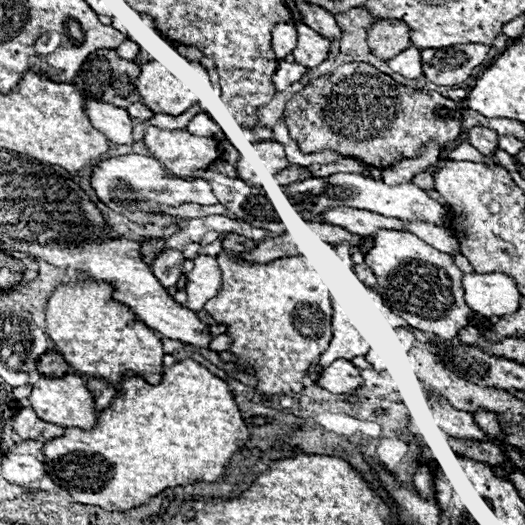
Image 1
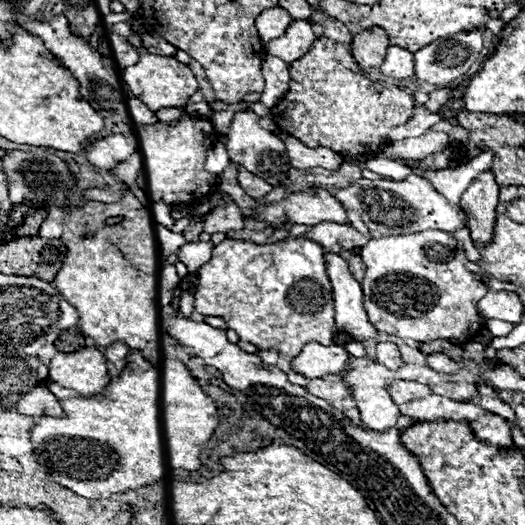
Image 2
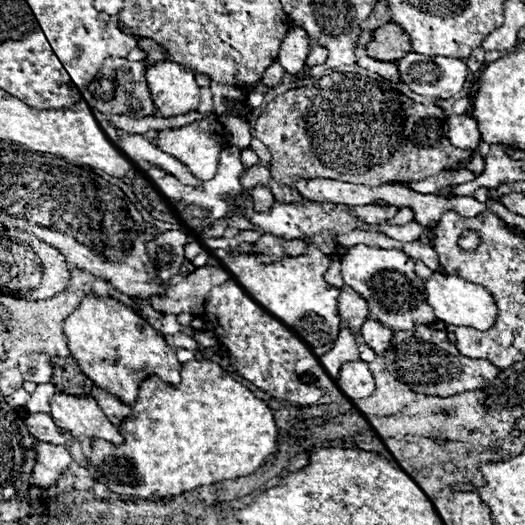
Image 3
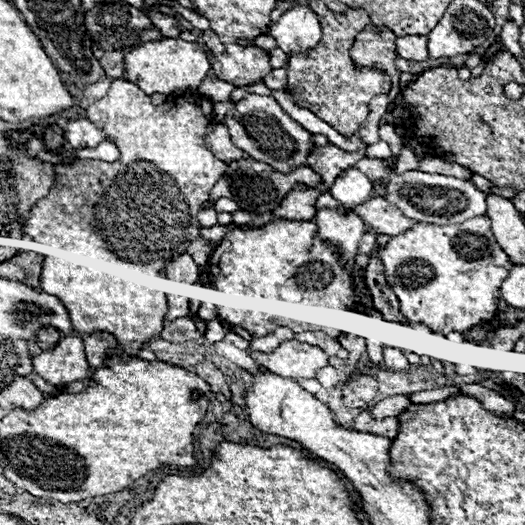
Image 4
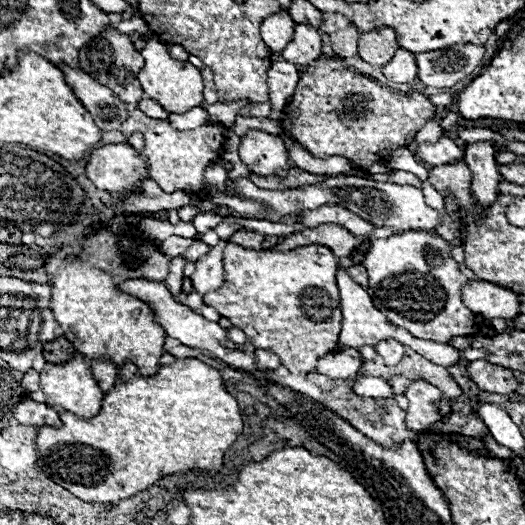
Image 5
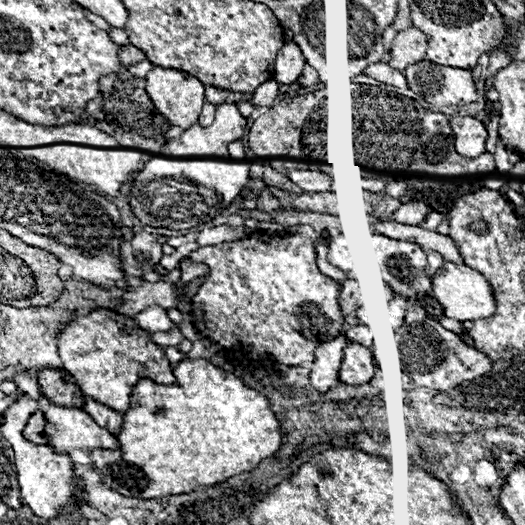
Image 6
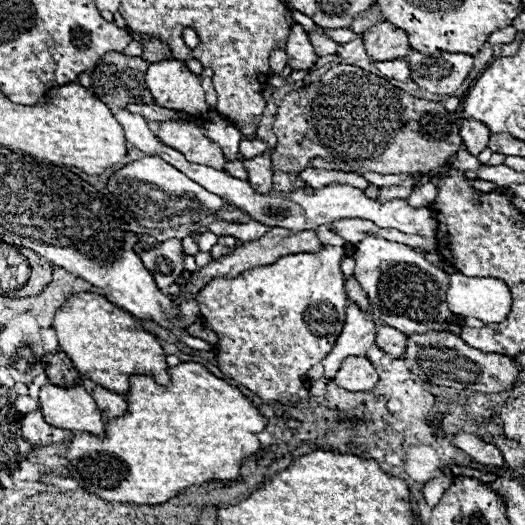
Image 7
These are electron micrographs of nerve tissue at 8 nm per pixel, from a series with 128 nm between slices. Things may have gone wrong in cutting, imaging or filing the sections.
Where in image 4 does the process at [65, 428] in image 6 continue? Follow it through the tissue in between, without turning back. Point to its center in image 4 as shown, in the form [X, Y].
[65, 364]

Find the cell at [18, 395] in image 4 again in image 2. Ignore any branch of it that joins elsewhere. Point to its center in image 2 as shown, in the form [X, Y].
[39, 402]

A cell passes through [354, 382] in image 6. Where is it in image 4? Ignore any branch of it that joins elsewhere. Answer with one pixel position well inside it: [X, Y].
[292, 359]

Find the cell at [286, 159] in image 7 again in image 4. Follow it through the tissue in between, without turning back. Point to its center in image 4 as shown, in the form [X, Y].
[324, 79]

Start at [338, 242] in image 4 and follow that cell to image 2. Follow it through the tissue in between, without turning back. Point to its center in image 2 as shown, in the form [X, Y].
[350, 316]

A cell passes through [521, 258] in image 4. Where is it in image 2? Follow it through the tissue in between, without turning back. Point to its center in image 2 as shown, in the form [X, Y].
[479, 201]

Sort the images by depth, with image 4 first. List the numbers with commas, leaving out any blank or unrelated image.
4, 2, 5, 1, 7, 3, 6

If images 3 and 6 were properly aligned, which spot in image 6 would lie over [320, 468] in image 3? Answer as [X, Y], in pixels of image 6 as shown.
[310, 467]

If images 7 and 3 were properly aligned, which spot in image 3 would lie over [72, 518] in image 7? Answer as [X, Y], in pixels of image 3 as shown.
[76, 515]

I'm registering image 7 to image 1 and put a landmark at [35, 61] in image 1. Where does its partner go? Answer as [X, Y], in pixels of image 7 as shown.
[39, 58]

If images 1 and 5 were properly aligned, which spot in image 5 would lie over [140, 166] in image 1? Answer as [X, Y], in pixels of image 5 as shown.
[145, 163]

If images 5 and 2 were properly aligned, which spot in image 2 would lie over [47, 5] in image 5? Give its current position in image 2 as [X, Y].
[60, 3]

